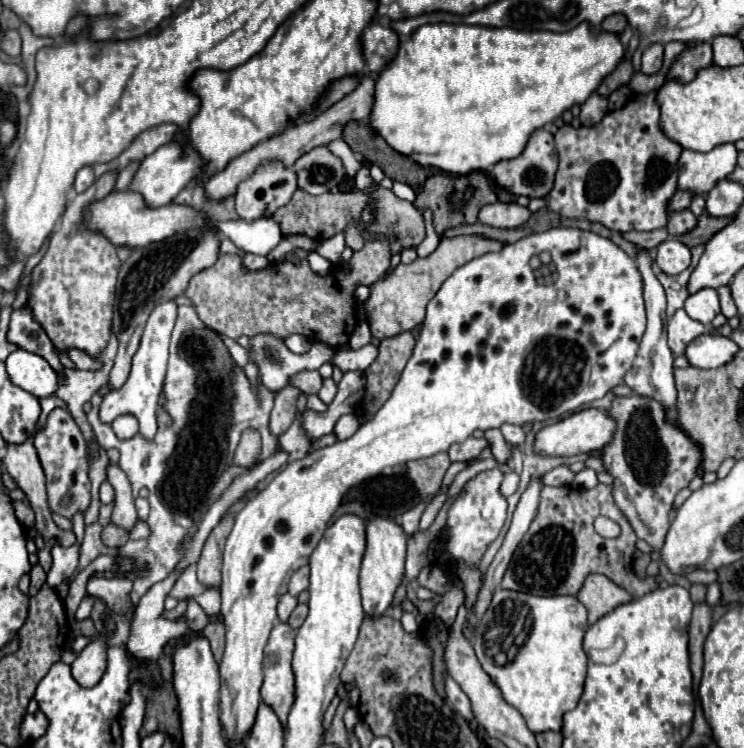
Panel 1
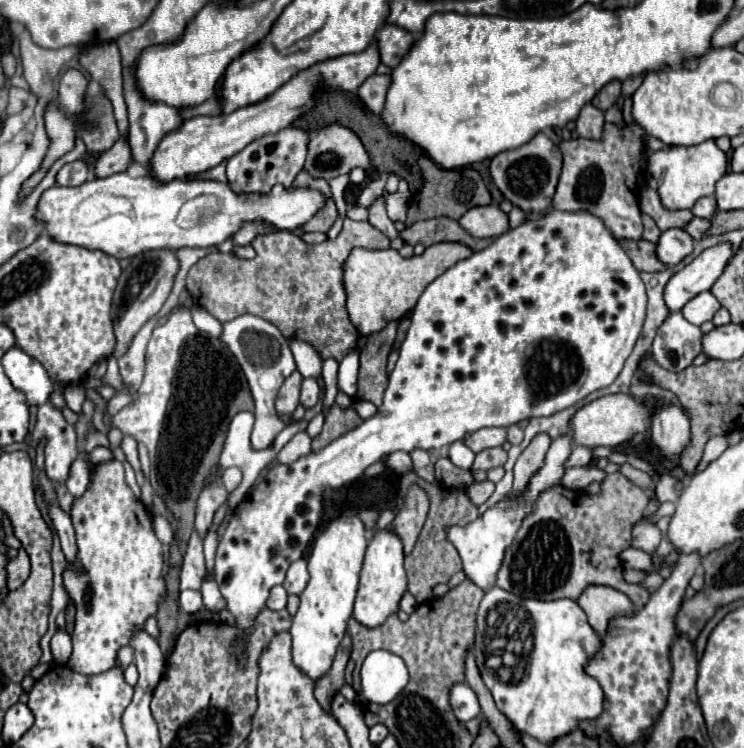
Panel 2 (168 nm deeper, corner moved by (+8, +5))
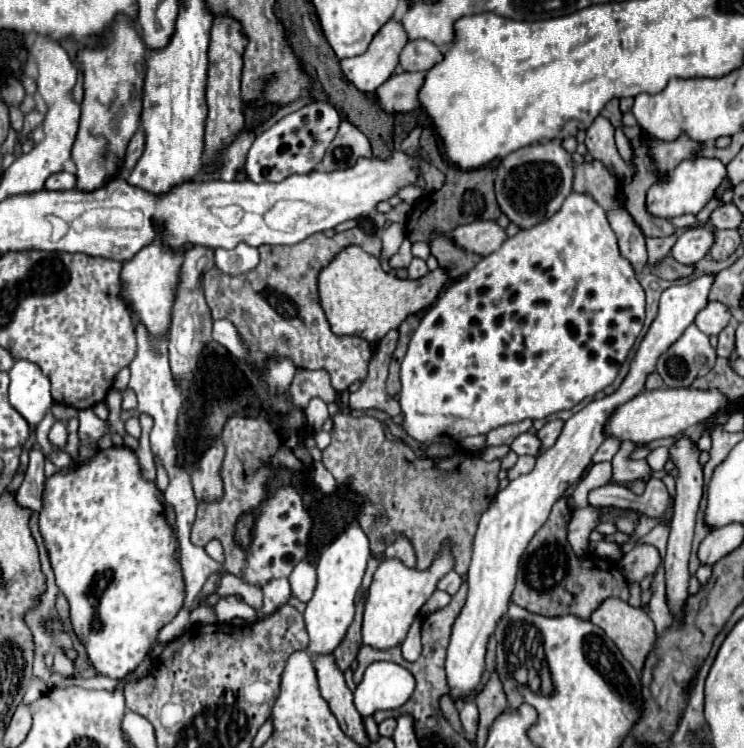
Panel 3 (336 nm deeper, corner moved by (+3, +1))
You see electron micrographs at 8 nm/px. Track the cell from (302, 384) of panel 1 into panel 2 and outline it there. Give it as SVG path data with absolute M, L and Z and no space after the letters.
M304 379L302 381L302 393L300 393L300 403L304 409L312 409L320 399L320 387L316 379Z

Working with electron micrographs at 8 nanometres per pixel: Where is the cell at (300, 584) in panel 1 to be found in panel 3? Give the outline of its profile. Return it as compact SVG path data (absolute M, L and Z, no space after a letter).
M309 561L297 563L297 567L289 575L289 583L291 583L293 597L307 603L315 591L315 567Z

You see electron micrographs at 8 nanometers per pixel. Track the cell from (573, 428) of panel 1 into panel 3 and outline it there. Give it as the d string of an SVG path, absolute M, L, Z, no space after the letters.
M657 389L641 391L631 401L619 405L603 425L605 437L615 437L619 441L631 441L635 445L645 445L661 437L677 437L685 433L687 427L701 423L703 419L715 415L727 405L725 397L717 391L697 391L697 389Z

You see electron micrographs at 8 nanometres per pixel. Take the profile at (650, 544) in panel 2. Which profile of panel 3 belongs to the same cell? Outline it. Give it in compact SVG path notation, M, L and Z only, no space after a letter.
M641 543L641 545L635 545L635 549L629 551L619 561L619 565L621 565L627 581L641 581L645 575L657 571L657 567L661 565L661 555L659 555L657 547L653 547L649 543Z

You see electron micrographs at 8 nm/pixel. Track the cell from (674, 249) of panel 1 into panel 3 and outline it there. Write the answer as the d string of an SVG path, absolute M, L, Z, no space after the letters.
M711 225L691 227L679 235L677 243L671 249L671 255L675 261L679 261L683 265L693 265L709 253L711 243L713 243L713 227Z

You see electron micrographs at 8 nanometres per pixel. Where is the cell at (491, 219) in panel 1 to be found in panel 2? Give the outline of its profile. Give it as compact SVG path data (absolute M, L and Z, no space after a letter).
M496 205L472 207L464 217L460 217L458 223L466 233L478 239L494 239L508 231L508 215Z

